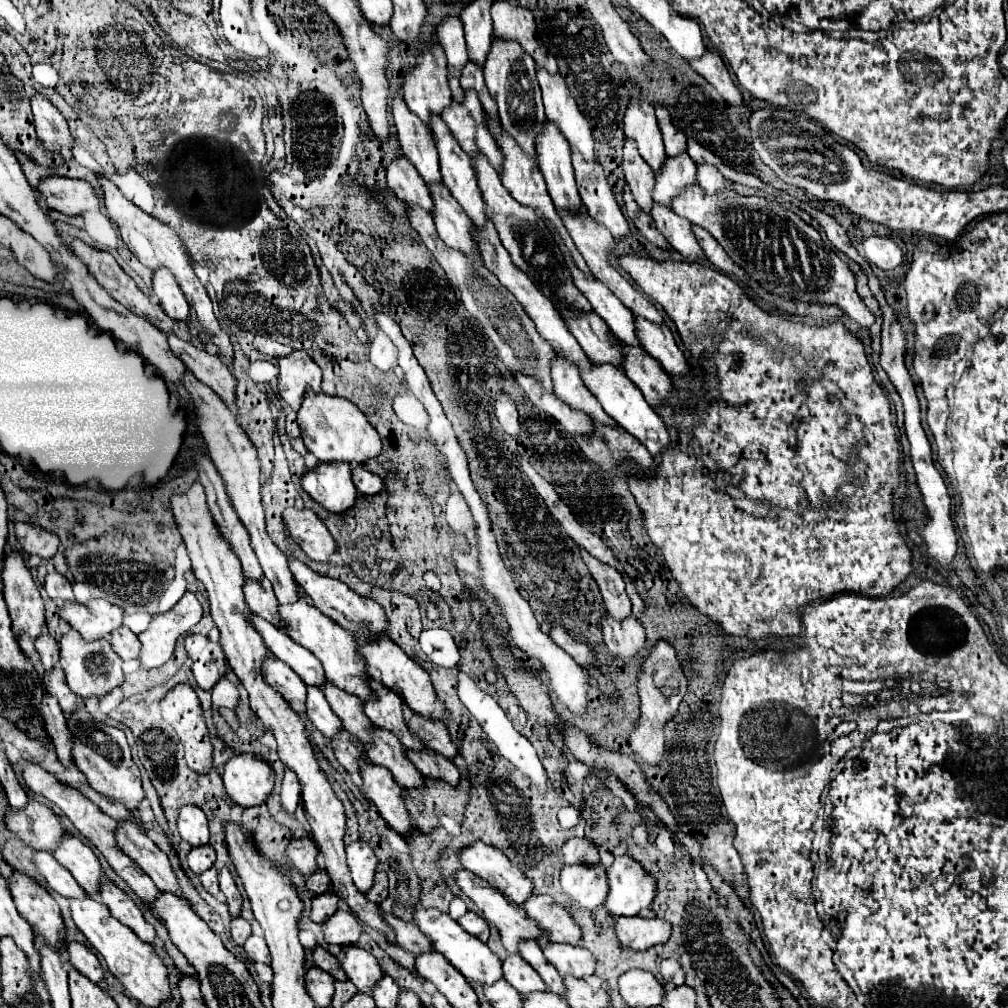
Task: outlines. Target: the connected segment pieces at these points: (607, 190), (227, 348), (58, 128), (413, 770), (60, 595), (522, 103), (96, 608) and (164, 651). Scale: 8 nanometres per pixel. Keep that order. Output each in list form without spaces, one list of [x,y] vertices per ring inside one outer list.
[[[572,150],[572,164],[576,170],[576,184],[586,204],[588,212],[602,222],[614,238],[628,234],[628,222],[620,212],[620,206],[614,198],[614,192],[604,176],[604,168],[598,160],[584,160],[576,150]]]
[[[98,176],[98,182],[102,184],[102,190],[104,190],[104,206],[106,206],[106,212],[108,212],[110,220],[120,228],[120,236],[122,236],[124,244],[130,248],[130,252],[136,254],[136,258],[138,258],[144,266],[148,266],[150,270],[160,268],[160,266],[166,266],[166,268],[170,268],[170,270],[174,272],[174,276],[176,276],[176,280],[178,280],[182,292],[186,294],[190,306],[192,306],[192,308],[196,310],[196,314],[198,314],[198,320],[200,320],[200,324],[202,324],[202,332],[204,332],[206,336],[210,336],[216,346],[220,346],[220,354],[232,358],[232,344],[230,344],[230,338],[222,332],[222,328],[220,328],[220,324],[218,324],[218,320],[216,320],[216,316],[214,316],[214,312],[212,312],[212,302],[210,302],[210,298],[208,298],[208,292],[206,292],[206,288],[202,286],[202,282],[196,278],[196,274],[194,274],[194,270],[192,270],[192,266],[190,266],[190,262],[188,262],[188,250],[186,250],[186,246],[182,244],[182,240],[174,234],[174,230],[172,230],[170,226],[162,224],[162,222],[156,220],[154,216],[150,216],[150,214],[146,214],[144,210],[140,210],[138,206],[134,206],[128,198],[124,198],[124,194],[118,190],[118,186],[116,186],[110,178]]]
[[[34,92],[30,98],[32,112],[34,112],[34,122],[36,122],[36,132],[44,146],[52,152],[62,152],[64,148],[72,148],[74,140],[70,136],[68,124],[64,116],[58,112],[58,108],[42,94]]]
[[[376,728],[374,730],[374,744],[366,746],[366,756],[372,764],[388,768],[394,774],[394,780],[402,788],[416,790],[416,788],[426,786],[422,772],[408,760],[406,748],[392,732]]]
[[[56,571],[46,575],[44,587],[48,596],[53,598],[58,605],[67,600],[74,600],[71,583]]]
[[[492,36],[492,48],[486,56],[484,64],[484,78],[490,94],[494,96],[498,104],[498,116],[502,120],[504,130],[514,136],[514,140],[520,144],[524,152],[528,152],[532,158],[536,158],[534,152],[534,140],[538,132],[544,126],[544,106],[542,96],[536,80],[536,62],[534,58],[522,50],[522,46],[516,40],[506,40],[500,36]]]
[[[90,600],[88,604],[70,602],[60,608],[60,618],[70,622],[70,626],[86,640],[96,640],[110,636],[114,630],[122,626],[124,612],[122,608],[106,602],[106,600]]]
[[[186,592],[180,602],[164,614],[154,616],[148,630],[138,638],[142,642],[142,668],[158,668],[174,654],[176,640],[184,636],[202,618],[202,606],[192,592]]]

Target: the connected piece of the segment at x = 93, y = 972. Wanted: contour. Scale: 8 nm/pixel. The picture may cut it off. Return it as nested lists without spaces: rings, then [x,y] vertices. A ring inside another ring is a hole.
[[[66,942],[66,952],[70,958],[70,964],[84,974],[88,980],[100,984],[102,982],[102,966],[100,960],[96,958],[96,954],[82,942]]]

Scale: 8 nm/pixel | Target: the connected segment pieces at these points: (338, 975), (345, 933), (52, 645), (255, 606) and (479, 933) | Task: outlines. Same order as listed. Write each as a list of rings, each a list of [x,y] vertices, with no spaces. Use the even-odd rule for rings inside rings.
[[[318,946],[318,948],[314,950],[314,962],[316,962],[318,968],[322,968],[322,970],[328,972],[328,974],[332,974],[336,980],[348,980],[346,972],[344,972],[342,966],[338,964],[338,958],[332,956],[328,950],[324,950],[324,948]]]
[[[338,910],[324,922],[324,938],[328,944],[356,944],[362,934],[360,922],[348,910]]]
[[[42,628],[40,636],[36,638],[36,648],[38,648],[38,654],[40,654],[40,658],[42,658],[44,670],[48,672],[48,668],[54,668],[56,662],[58,662],[58,658],[60,658],[60,656],[58,656],[60,650],[58,650],[56,638],[48,632],[48,628]]]
[[[262,578],[262,582],[258,582],[258,584],[254,584],[254,580],[246,580],[244,594],[246,594],[246,602],[254,614],[262,616],[264,620],[274,624],[276,628],[286,626],[282,616],[278,616],[278,600],[274,596],[272,584],[266,578]]]
[[[466,912],[466,914],[458,920],[458,924],[460,924],[466,932],[474,934],[476,938],[480,938],[482,942],[488,942],[488,936],[490,936],[488,922],[486,922],[482,916],[478,916],[476,912]]]

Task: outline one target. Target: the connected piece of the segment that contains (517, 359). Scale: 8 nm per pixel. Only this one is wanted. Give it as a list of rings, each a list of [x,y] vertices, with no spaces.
[[[408,208],[408,218],[412,228],[420,234],[422,242],[426,244],[426,248],[432,252],[432,256],[436,258],[436,262],[446,270],[448,278],[456,284],[456,288],[460,290],[462,302],[466,306],[466,310],[478,318],[478,322],[482,324],[484,332],[488,334],[488,338],[494,342],[500,358],[504,360],[504,364],[508,366],[508,370],[514,374],[516,370],[526,370],[526,374],[530,376],[538,376],[538,380],[542,380],[542,384],[546,388],[552,390],[552,380],[550,380],[550,360],[552,360],[552,346],[538,334],[532,318],[526,314],[526,310],[518,304],[516,296],[510,294],[510,290],[506,292],[506,288],[502,288],[502,284],[498,282],[498,278],[482,264],[482,260],[474,254],[474,258],[470,258],[470,254],[464,254],[462,250],[450,248],[442,242],[442,238],[438,236],[432,216],[424,210],[424,208]]]

